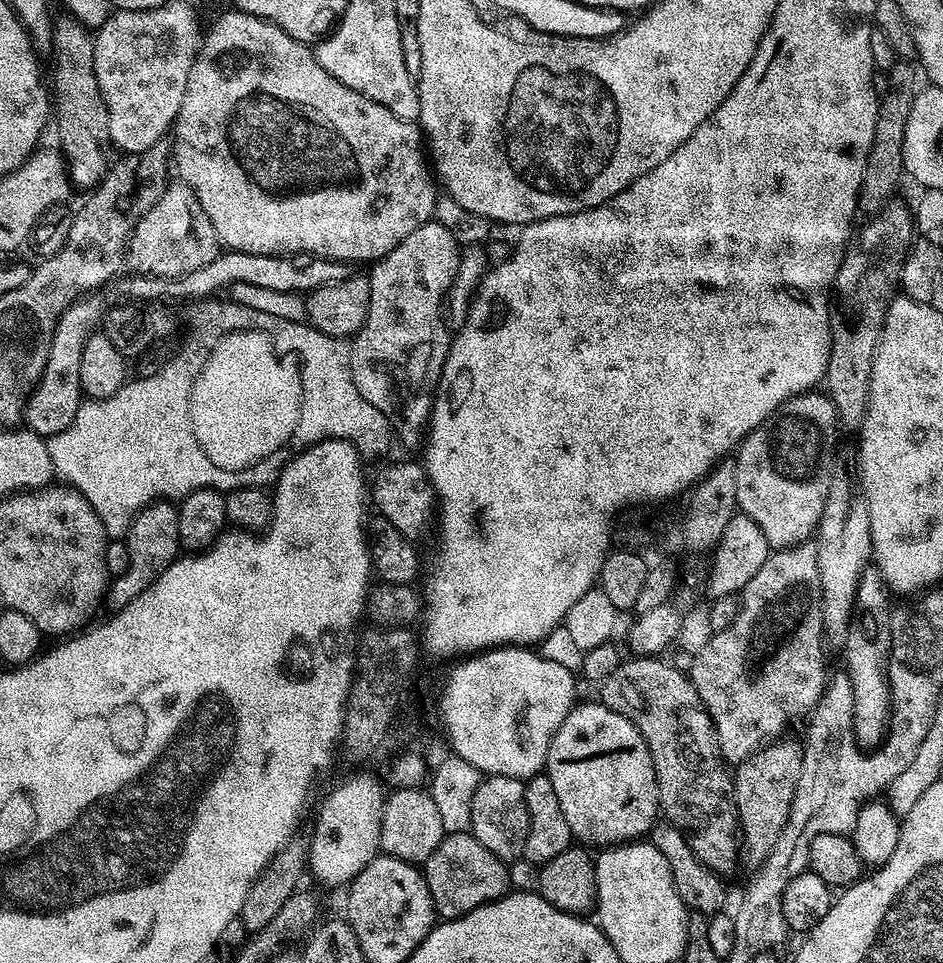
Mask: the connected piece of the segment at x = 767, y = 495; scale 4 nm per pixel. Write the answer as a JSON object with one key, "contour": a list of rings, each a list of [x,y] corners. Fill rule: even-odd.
{"contour":[[[809,390],[784,401],[739,445],[734,456],[738,478],[736,507],[758,522],[758,530],[766,534],[769,549],[792,548],[805,543],[819,529],[824,503],[834,479],[832,459],[836,456],[836,432],[838,421],[831,398],[823,391]]]}

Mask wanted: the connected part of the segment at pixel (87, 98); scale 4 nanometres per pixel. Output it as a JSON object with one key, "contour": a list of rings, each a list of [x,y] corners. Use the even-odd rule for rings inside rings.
{"contour":[[[67,14],[55,17],[52,26],[52,60],[56,63],[54,84],[54,128],[60,139],[59,151],[70,162],[70,176],[83,190],[91,190],[103,180],[110,167],[108,127],[110,114],[94,72],[94,36],[85,24]]]}

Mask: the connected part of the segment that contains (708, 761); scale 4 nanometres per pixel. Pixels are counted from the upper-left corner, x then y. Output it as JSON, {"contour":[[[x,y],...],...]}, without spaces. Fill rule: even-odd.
{"contour":[[[642,656],[639,658],[625,659],[618,665],[612,674],[605,680],[601,680],[598,684],[600,689],[600,696],[598,696],[599,703],[605,704],[610,710],[614,710],[618,714],[622,714],[622,718],[626,718],[630,722],[634,722],[634,726],[642,734],[642,738],[646,742],[646,746],[652,755],[652,765],[654,766],[654,774],[656,781],[660,787],[660,811],[663,819],[667,823],[674,825],[683,836],[690,842],[690,850],[694,850],[694,854],[703,864],[710,866],[715,872],[721,874],[728,874],[728,871],[736,864],[736,855],[741,855],[742,844],[738,839],[738,829],[740,826],[740,819],[736,813],[736,789],[734,787],[733,777],[730,772],[727,772],[725,761],[720,755],[720,741],[716,738],[716,730],[712,726],[712,719],[708,717],[708,711],[704,708],[704,703],[698,698],[698,694],[694,690],[691,679],[687,675],[684,676],[672,664],[667,664],[666,661],[660,660],[664,658],[653,658],[651,656]]]}

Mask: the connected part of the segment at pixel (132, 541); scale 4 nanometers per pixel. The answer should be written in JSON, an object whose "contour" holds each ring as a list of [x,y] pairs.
{"contour":[[[164,498],[153,500],[128,523],[123,541],[128,555],[126,568],[122,570],[122,574],[111,577],[104,595],[105,605],[108,604],[110,608],[108,610],[112,612],[119,611],[130,602],[134,602],[138,594],[142,594],[155,582],[160,571],[177,559],[182,548],[178,534],[177,505]]]}

